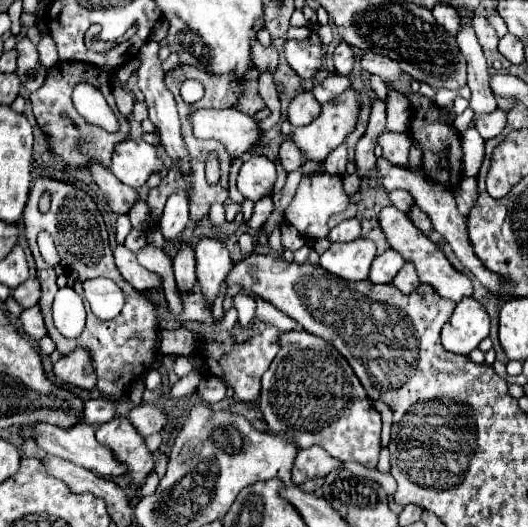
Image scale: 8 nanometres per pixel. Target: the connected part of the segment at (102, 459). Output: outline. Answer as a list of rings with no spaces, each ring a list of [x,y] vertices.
[[[37,424],[33,426],[35,430],[35,442],[47,450],[49,454],[53,456],[59,456],[63,460],[69,460],[77,466],[83,466],[99,476],[105,476],[105,478],[119,478],[119,476],[125,476],[125,466],[113,456],[113,452],[109,452],[109,448],[105,448],[103,444],[97,442],[95,438],[95,428],[93,426],[87,426],[87,424],[77,424],[69,430],[63,430],[59,426],[53,426],[53,424]]]

